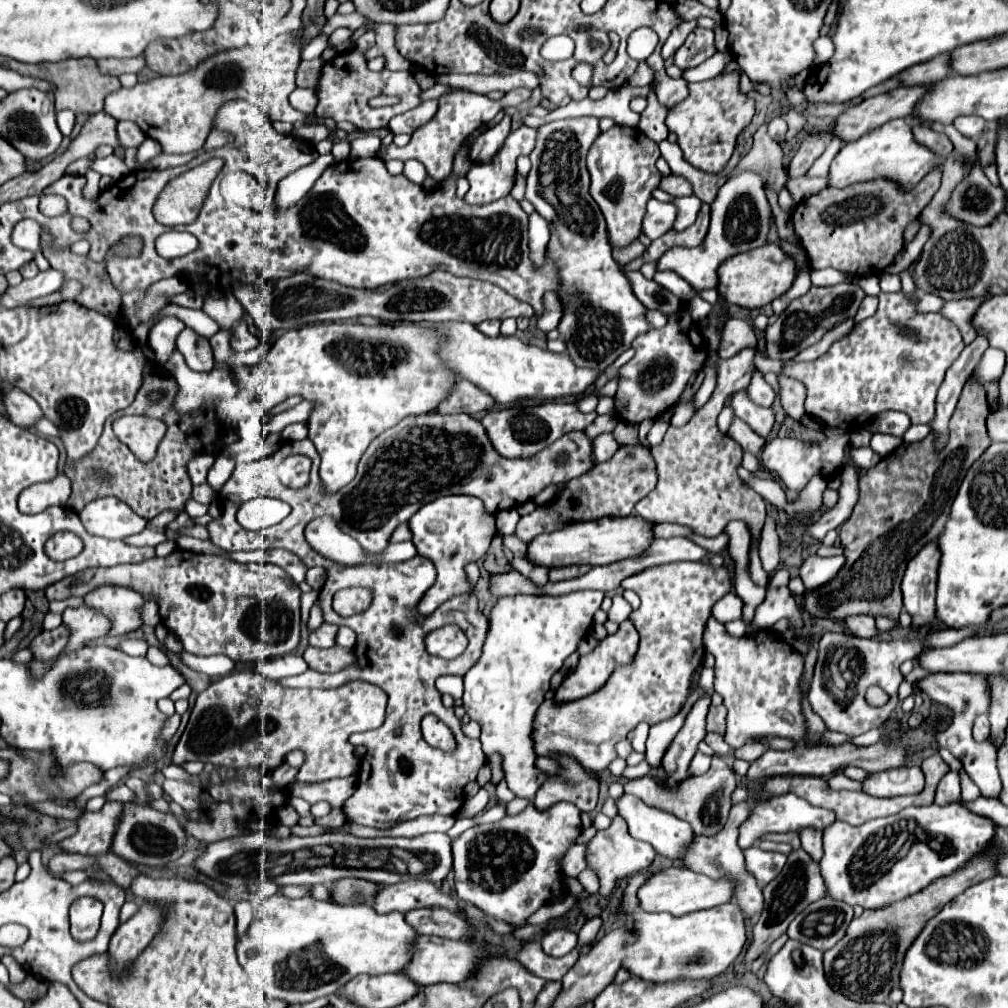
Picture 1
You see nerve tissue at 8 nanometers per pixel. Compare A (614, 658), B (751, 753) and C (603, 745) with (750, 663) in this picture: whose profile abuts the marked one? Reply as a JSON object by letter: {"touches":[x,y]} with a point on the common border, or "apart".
{"A":"apart","B":{"touches":[750,742]},"C":{"touches":[704,633]}}

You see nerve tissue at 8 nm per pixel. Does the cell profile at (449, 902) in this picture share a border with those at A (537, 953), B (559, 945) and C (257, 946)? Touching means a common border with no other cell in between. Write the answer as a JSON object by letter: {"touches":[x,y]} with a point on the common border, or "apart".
{"A":"apart","B":"apart","C":{"touches":[387,912]}}

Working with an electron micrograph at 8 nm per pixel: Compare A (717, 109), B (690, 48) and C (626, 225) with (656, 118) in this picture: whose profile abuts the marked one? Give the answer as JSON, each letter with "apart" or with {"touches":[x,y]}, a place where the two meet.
{"A":{"touches":[665,122]},"B":"apart","C":{"touches":[648,136]}}

